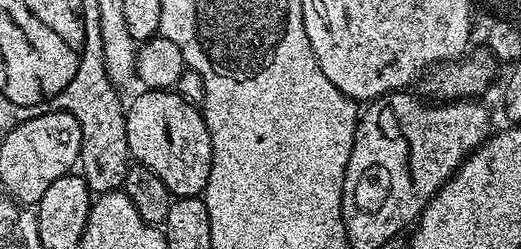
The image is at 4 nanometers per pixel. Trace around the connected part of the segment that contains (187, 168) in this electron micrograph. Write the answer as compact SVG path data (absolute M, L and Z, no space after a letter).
M172 90L141 93L126 108L126 138L131 159L154 170L173 197L200 196L212 169L212 143L203 111Z

